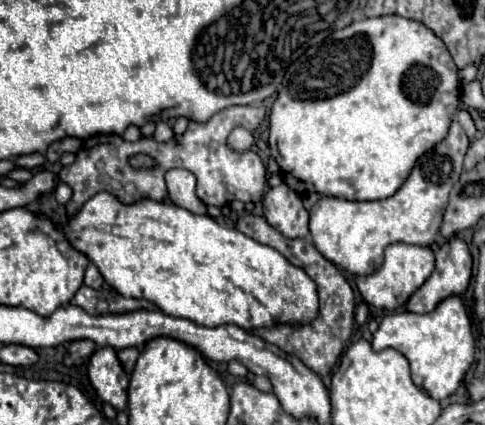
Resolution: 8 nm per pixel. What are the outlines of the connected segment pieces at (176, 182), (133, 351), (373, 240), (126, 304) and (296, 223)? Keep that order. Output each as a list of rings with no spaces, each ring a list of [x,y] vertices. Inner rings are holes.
[[[182,168],[168,170],[166,184],[168,184],[168,196],[176,206],[186,208],[194,214],[206,214],[206,204],[202,204],[202,200],[196,196],[196,178],[192,172]]]
[[[124,348],[124,350],[118,350],[118,358],[120,358],[120,362],[122,362],[122,366],[124,366],[124,370],[126,370],[128,374],[132,374],[138,356],[140,356],[140,350],[138,350],[138,348]]]
[[[458,120],[452,122],[448,136],[430,152],[418,158],[408,180],[396,194],[384,200],[350,202],[344,198],[322,196],[310,210],[310,234],[322,256],[352,274],[372,274],[382,266],[382,254],[388,244],[406,242],[430,246],[442,222],[448,204],[448,192],[462,174],[462,160],[468,150],[468,136]]]
[[[82,286],[76,292],[76,296],[70,300],[70,304],[80,306],[84,312],[88,312],[92,316],[126,314],[126,312],[134,312],[134,310],[158,310],[158,306],[148,302],[148,300],[126,298],[112,288],[94,290],[94,288],[88,288],[88,286]]]
[[[286,184],[270,188],[264,194],[264,218],[272,228],[276,228],[286,238],[304,238],[308,234],[308,210],[302,204],[302,196],[288,188]]]

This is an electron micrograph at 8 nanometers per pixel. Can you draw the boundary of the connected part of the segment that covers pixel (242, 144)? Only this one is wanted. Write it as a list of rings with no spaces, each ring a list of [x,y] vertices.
[[[234,128],[232,130],[232,134],[230,134],[230,138],[228,138],[228,146],[232,148],[232,150],[236,150],[236,152],[248,152],[248,150],[252,150],[252,146],[254,146],[254,136],[252,136],[252,132],[248,132],[246,128]]]

